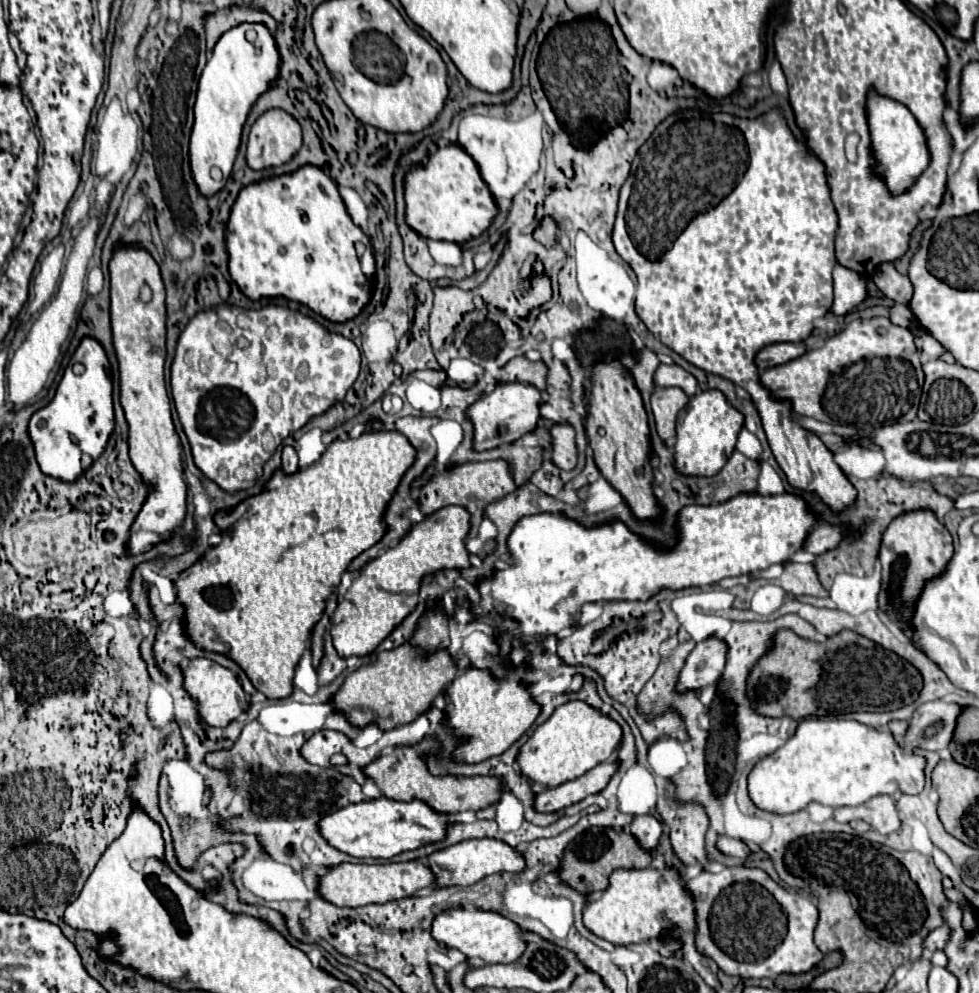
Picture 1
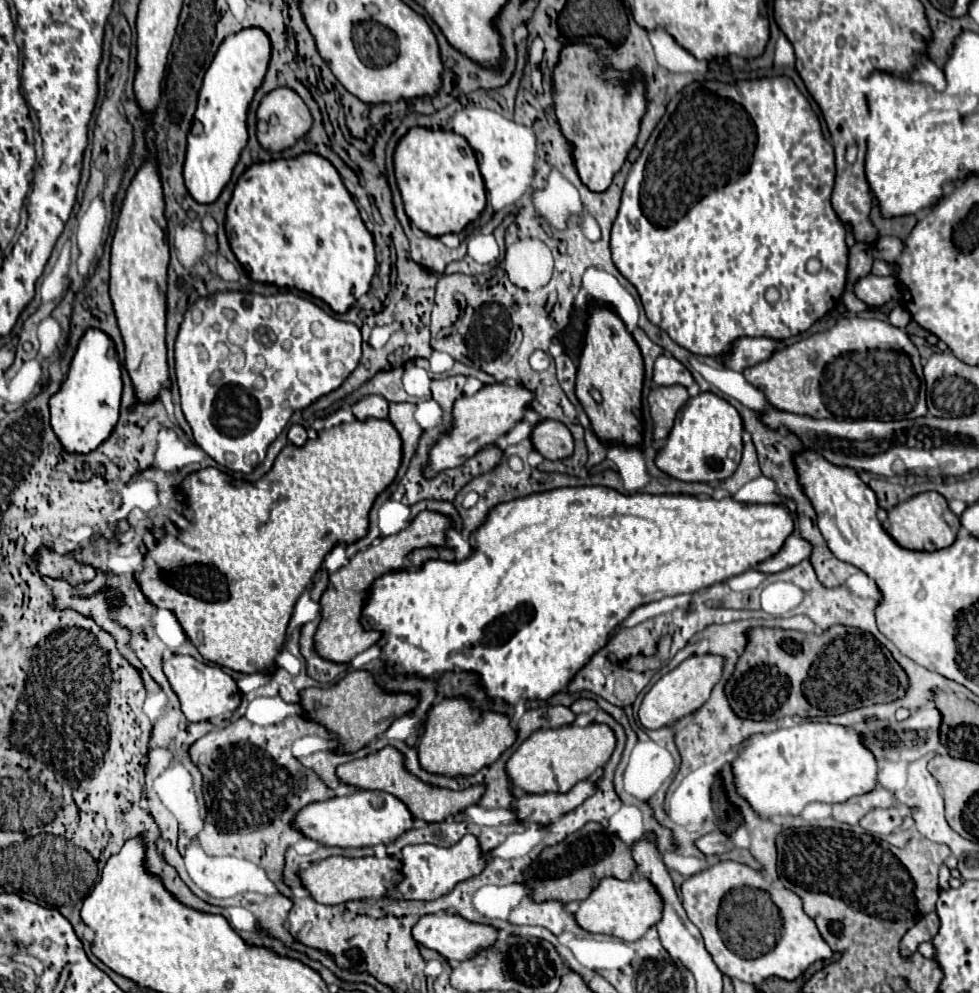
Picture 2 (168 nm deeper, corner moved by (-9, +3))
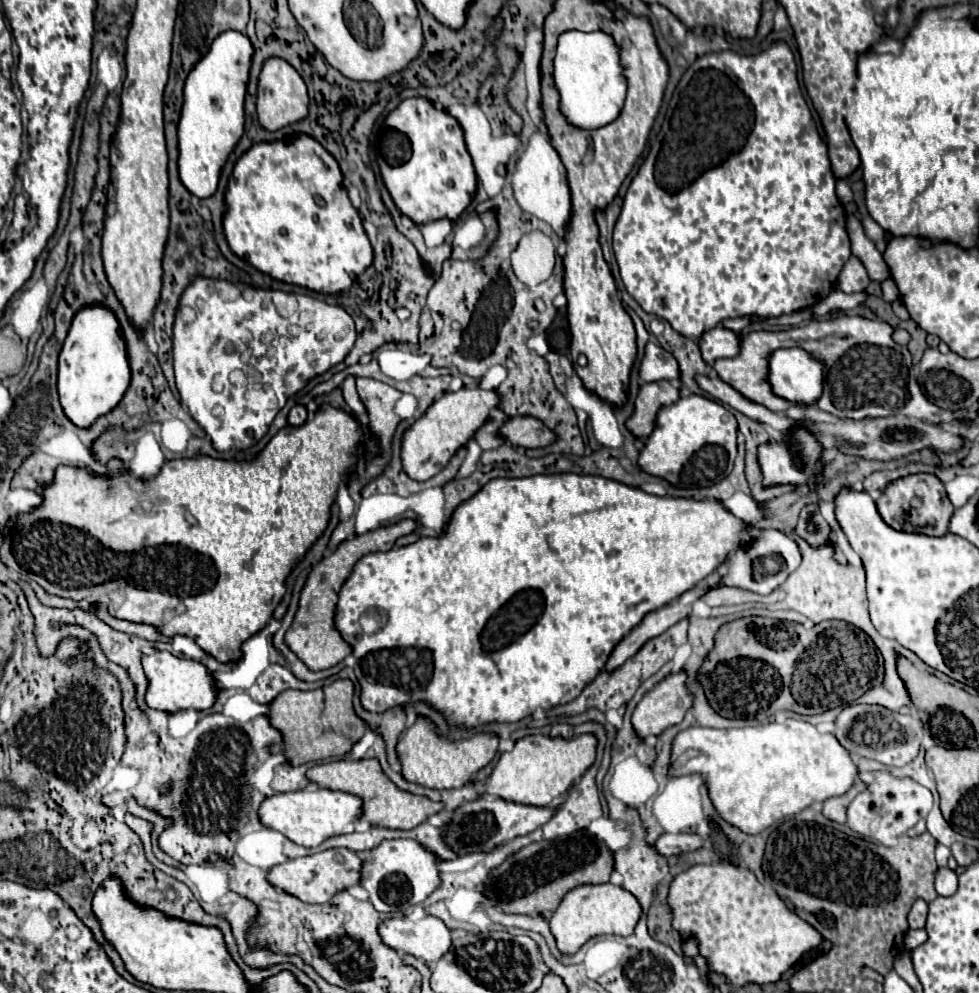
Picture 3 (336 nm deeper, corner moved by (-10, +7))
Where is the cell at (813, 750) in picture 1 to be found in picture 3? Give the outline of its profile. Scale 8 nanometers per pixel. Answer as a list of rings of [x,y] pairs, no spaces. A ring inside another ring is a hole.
[[[786,719],[784,723],[766,723],[760,727],[742,729],[708,729],[690,727],[680,731],[672,747],[670,775],[704,775],[710,791],[710,799],[718,809],[720,817],[736,825],[746,833],[760,833],[770,827],[780,817],[796,815],[814,801],[824,801],[830,797],[844,795],[858,777],[858,767],[852,755],[840,745],[832,733],[820,733],[814,725],[798,719]]]

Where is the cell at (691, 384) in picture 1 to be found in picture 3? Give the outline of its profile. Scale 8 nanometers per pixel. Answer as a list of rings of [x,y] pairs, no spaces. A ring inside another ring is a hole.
[[[650,341],[640,365],[640,377],[644,381],[680,381],[680,365],[672,353]]]

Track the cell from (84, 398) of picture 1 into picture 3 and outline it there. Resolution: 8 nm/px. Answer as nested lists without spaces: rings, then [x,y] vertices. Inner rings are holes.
[[[102,305],[84,307],[76,313],[64,347],[60,351],[58,397],[66,417],[80,429],[88,429],[94,421],[110,413],[122,399],[130,383],[130,367],[126,345],[116,315]]]

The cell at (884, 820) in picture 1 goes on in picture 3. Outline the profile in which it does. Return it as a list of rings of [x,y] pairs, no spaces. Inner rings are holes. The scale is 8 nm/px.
[[[858,779],[844,795],[826,799],[826,801],[824,801],[824,809],[822,809],[824,817],[828,817],[828,819],[832,819],[832,821],[836,821],[836,823],[846,823],[848,803],[850,803],[860,791],[864,791],[864,787],[866,787],[866,783],[864,783],[862,779]]]

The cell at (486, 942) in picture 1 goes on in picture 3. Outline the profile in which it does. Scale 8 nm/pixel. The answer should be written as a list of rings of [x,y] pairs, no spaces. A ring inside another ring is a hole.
[[[434,915],[418,921],[406,917],[386,919],[380,925],[380,937],[388,947],[416,955],[428,965],[436,963],[452,947],[452,931]]]

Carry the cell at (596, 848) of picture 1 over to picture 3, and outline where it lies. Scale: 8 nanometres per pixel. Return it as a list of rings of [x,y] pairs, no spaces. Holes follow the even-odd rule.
[[[576,831],[570,837],[532,843],[510,855],[492,871],[492,877],[486,881],[486,895],[506,913],[552,913],[570,889],[584,883],[608,883],[612,873],[610,847],[588,831]]]

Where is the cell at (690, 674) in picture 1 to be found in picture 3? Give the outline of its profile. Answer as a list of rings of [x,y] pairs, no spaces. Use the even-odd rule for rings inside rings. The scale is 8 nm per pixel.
[[[684,669],[670,673],[642,697],[632,715],[632,725],[640,737],[660,735],[684,719],[688,707],[694,703],[686,679],[688,673]]]

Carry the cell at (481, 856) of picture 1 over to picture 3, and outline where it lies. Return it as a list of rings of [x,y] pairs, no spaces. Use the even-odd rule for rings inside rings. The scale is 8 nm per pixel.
[[[392,839],[368,851],[362,865],[360,885],[370,893],[370,901],[380,913],[400,913],[412,905],[424,903],[440,887],[440,859],[414,839]]]

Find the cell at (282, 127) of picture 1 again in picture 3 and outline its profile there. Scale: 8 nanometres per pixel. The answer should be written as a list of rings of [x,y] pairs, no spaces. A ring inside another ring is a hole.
[[[270,57],[264,61],[260,81],[258,81],[258,121],[266,131],[280,131],[286,125],[292,125],[308,115],[308,93],[306,83],[298,75],[298,71],[278,57]]]

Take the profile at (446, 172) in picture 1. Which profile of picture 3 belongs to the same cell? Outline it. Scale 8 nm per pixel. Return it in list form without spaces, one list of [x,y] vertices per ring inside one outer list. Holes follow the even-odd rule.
[[[420,97],[404,99],[386,117],[378,165],[396,207],[416,225],[438,219],[456,221],[476,195],[478,179],[462,127],[446,111],[438,111],[430,101]]]

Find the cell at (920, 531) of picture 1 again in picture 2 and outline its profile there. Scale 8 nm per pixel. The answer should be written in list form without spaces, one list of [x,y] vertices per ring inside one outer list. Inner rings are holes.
[[[925,491],[925,493],[913,495],[911,499],[907,499],[903,503],[897,503],[893,509],[889,509],[883,527],[899,545],[903,545],[907,549],[935,551],[935,549],[949,547],[955,541],[957,531],[961,529],[961,523],[959,523],[959,517],[951,509],[947,509],[945,497],[941,493]]]

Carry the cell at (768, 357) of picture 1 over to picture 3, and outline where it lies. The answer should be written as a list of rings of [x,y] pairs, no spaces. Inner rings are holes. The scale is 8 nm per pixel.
[[[718,325],[712,331],[704,333],[698,339],[698,345],[708,365],[712,365],[716,359],[730,359],[732,355],[740,355],[740,335],[726,329],[724,325]]]

